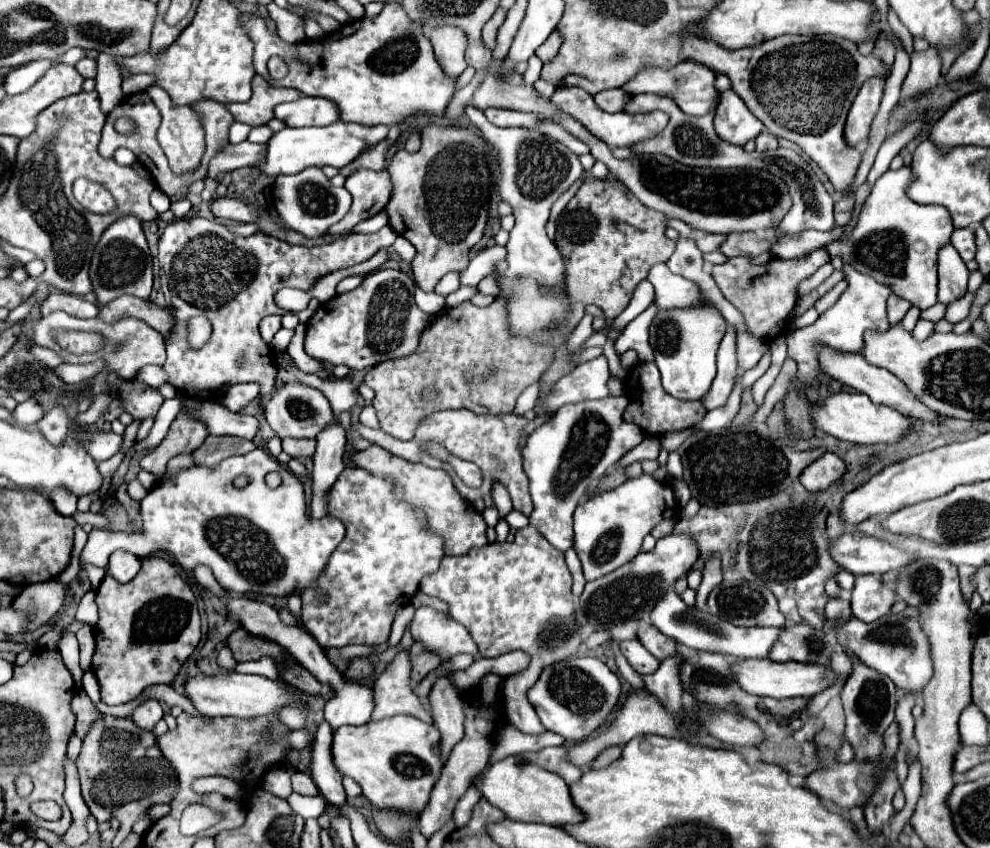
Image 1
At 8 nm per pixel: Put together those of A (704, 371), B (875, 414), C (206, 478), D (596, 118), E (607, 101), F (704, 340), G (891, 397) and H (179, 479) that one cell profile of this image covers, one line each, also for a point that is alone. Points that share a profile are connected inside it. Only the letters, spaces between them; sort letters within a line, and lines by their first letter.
A F
B
C H
D
E
G

